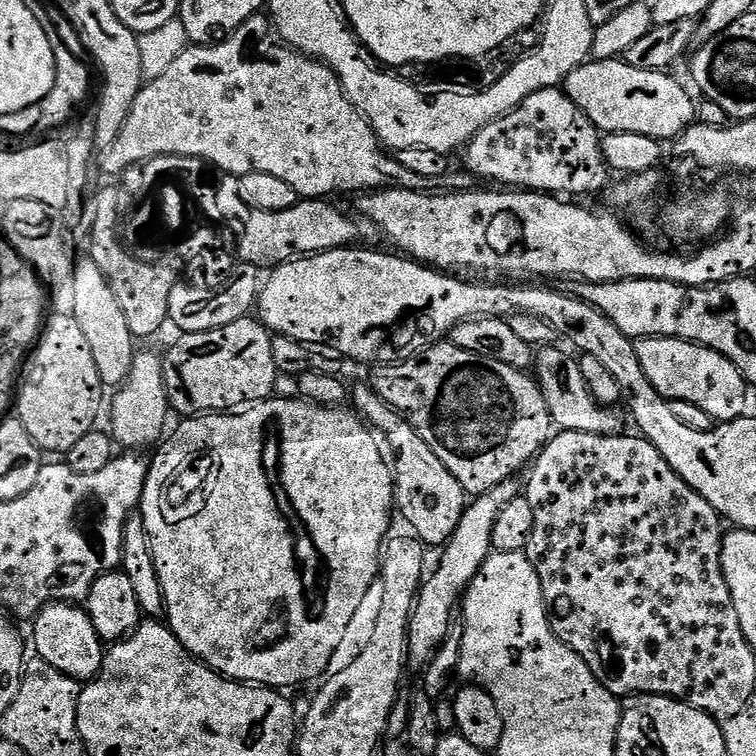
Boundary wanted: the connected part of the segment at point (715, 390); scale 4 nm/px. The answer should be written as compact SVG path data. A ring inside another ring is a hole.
M647 336L645 340L637 340L636 349L638 362L642 362L646 378L650 378L650 386L654 386L654 390L665 400L690 402L698 406L698 410L706 410L706 414L710 414L714 422L736 420L749 411L750 386L744 381L734 362L730 362L722 354L701 344L661 336Z

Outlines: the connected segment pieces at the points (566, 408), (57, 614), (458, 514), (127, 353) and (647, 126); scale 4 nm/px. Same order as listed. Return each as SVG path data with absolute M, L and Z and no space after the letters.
M544 346L534 356L534 379L546 398L550 418L557 429L565 432L585 432L599 436L614 436L621 431L620 416L612 406L601 406L586 386L582 378L579 359L567 356L560 346Z
M46 604L40 609L40 613L31 621L32 640L30 636L30 644L36 647L35 655L41 660L50 662L50 666L54 666L54 670L62 670L62 674L66 674L70 678L81 682L95 680L96 676L102 670L102 662L106 651L105 645L98 638L98 634L94 630L94 622L90 622L87 611L83 607L76 604Z
M364 382L353 392L351 389L350 404L356 415L365 421L369 428L379 433L390 453L392 475L396 485L394 504L399 515L401 512L405 522L412 527L409 528L411 535L429 549L439 549L447 544L454 530L458 530L458 522L462 522L462 514L466 507L466 493L458 478L454 478L454 474L446 470L442 458L438 458L438 454L434 454L434 450L430 450L430 446L426 446L422 438L418 438L414 426L403 420L385 400L378 398L378 394L372 391L371 383Z
M85 258L72 276L72 308L70 314L82 326L82 334L94 354L94 366L98 366L98 378L105 386L119 386L130 374L132 359L137 349L132 348L134 337L130 326L126 326L126 314L118 306L118 298L108 285L102 270L91 258Z
M592 58L587 64L578 66L578 70L574 70L564 79L562 91L568 95L570 102L574 102L574 106L578 106L578 110L582 110L582 114L586 114L586 118L590 118L590 122L600 129L601 133L646 134L655 140L669 142L668 140L675 141L697 119L697 101L692 100L691 94L674 77L668 75L672 74L667 71L638 70L622 58L614 60Z

